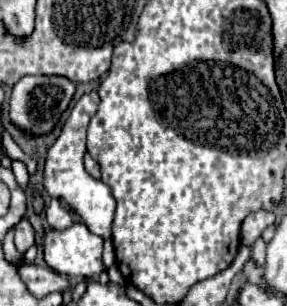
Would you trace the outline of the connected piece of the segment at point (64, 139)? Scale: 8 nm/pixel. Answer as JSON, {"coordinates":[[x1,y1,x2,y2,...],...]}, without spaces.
{"coordinates":[[90,92,90,94,84,94,72,108,72,114,70,114,68,122,64,124,62,134,58,136,54,146,48,150,46,168,44,168,44,188,54,198,60,198,62,202,66,202,68,208,74,210,82,218,82,222,86,224,86,228,90,232,102,236,104,240,110,240,112,238,112,218,116,212,116,200,112,198,112,190,108,190,106,184,92,178,84,170,84,162,82,162,82,156,86,152,86,128,88,128,92,114,96,114,96,110,98,110,98,104,100,104,98,92]]}

